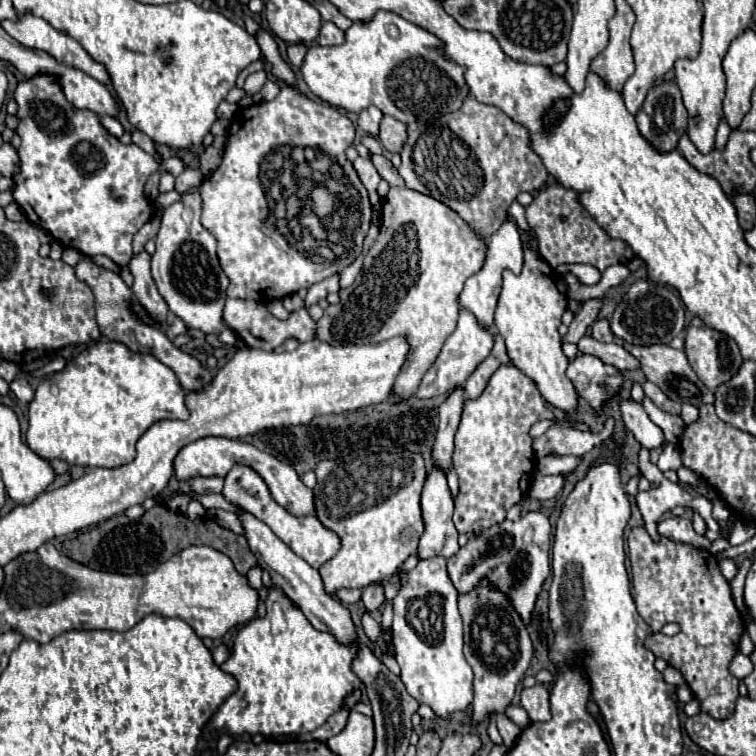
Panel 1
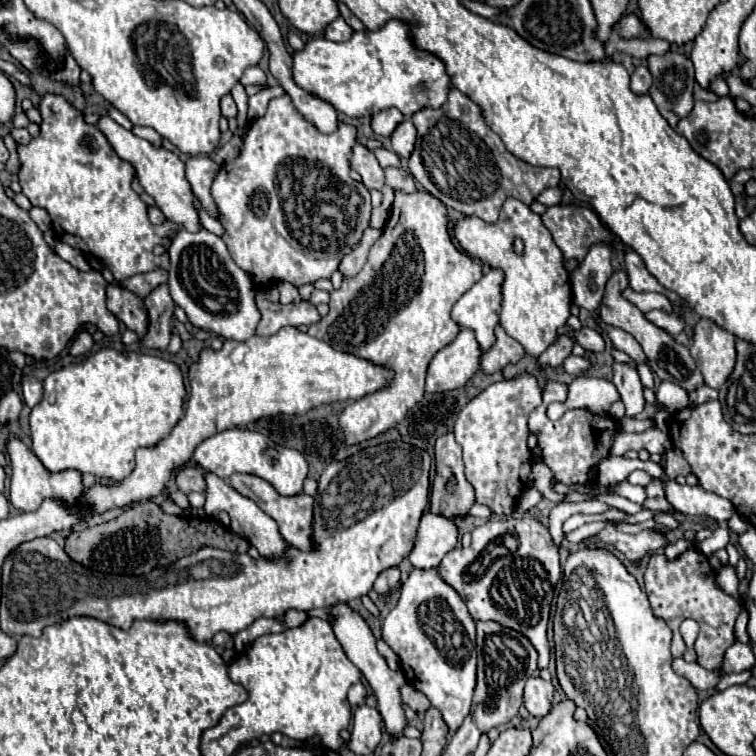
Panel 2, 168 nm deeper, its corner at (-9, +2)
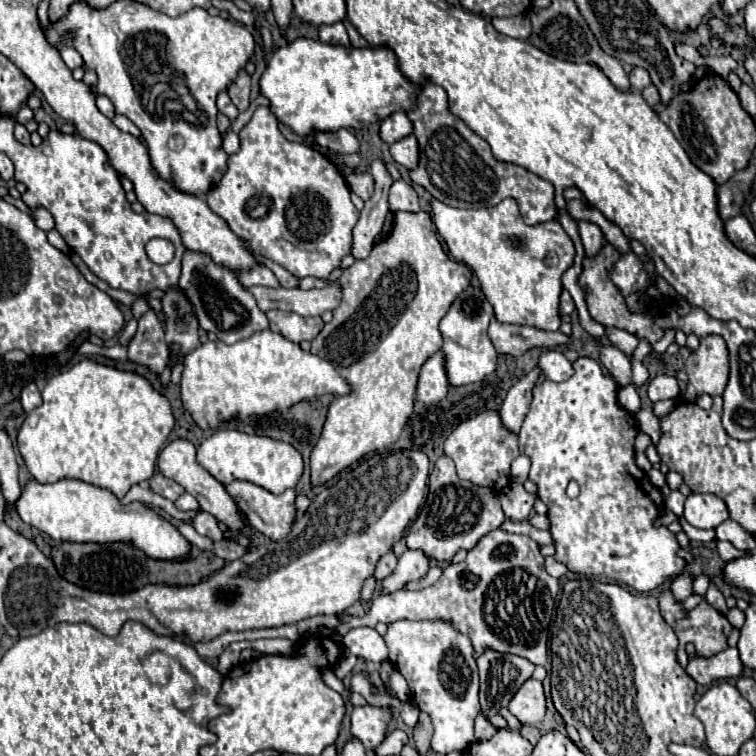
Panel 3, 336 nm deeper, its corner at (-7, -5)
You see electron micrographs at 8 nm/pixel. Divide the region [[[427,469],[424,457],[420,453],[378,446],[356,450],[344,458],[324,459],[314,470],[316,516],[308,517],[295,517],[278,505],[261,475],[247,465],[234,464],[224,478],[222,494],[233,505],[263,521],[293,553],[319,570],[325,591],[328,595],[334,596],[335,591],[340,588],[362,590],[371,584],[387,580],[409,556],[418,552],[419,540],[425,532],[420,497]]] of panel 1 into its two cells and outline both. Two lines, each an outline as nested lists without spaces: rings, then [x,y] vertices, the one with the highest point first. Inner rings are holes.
[[[378,446],[356,450],[344,458],[324,459],[318,463],[314,470],[316,516],[341,539],[341,548],[337,555],[319,568],[328,595],[334,596],[335,591],[340,588],[362,590],[371,584],[387,580],[409,556],[418,552],[419,540],[425,532],[420,497],[427,469],[420,453]]]
[[[234,464],[234,467],[224,478],[222,494],[233,505],[263,521],[281,541],[291,548],[293,553],[299,555],[301,559],[307,561],[311,567],[317,570],[324,566],[325,563],[328,563],[330,559],[333,559],[339,552],[339,548],[341,548],[341,539],[339,539],[337,533],[325,527],[317,519],[317,516],[295,517],[290,515],[281,505],[278,505],[273,500],[269,487],[267,487],[267,483],[265,483],[261,475],[247,465]]]

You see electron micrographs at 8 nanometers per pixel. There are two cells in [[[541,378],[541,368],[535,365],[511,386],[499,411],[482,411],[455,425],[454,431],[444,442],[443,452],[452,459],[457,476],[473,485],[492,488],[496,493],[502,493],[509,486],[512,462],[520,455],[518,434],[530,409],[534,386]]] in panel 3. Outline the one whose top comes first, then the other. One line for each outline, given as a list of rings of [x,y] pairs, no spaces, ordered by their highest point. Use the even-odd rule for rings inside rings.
[[[535,365],[528,374],[519,378],[504,397],[499,413],[502,423],[508,430],[519,434],[525,416],[530,409],[534,386],[543,378],[541,368]]]
[[[489,409],[455,425],[454,431],[444,442],[443,452],[452,459],[457,476],[461,479],[502,493],[511,483],[512,462],[520,455],[519,437],[504,426],[499,411]]]

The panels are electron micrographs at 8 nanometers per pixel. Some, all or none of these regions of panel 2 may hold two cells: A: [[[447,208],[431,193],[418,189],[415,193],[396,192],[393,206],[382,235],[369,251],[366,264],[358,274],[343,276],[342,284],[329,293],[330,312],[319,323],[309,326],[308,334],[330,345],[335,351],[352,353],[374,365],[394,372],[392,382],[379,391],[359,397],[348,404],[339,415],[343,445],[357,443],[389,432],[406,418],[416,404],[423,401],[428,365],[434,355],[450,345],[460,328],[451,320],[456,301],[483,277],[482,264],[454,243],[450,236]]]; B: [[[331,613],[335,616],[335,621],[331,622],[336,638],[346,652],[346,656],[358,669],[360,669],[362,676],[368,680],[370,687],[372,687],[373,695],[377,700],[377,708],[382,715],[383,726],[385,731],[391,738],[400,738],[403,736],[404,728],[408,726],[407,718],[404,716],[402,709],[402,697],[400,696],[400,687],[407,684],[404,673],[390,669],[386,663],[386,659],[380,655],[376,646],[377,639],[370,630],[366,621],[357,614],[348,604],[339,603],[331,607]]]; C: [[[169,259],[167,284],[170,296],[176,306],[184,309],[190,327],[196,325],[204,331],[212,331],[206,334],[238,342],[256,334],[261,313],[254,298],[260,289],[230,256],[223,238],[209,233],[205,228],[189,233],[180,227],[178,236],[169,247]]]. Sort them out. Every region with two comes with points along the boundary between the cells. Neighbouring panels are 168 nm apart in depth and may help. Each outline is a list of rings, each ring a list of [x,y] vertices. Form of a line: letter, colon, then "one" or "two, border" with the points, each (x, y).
A: one
B: one
C: one

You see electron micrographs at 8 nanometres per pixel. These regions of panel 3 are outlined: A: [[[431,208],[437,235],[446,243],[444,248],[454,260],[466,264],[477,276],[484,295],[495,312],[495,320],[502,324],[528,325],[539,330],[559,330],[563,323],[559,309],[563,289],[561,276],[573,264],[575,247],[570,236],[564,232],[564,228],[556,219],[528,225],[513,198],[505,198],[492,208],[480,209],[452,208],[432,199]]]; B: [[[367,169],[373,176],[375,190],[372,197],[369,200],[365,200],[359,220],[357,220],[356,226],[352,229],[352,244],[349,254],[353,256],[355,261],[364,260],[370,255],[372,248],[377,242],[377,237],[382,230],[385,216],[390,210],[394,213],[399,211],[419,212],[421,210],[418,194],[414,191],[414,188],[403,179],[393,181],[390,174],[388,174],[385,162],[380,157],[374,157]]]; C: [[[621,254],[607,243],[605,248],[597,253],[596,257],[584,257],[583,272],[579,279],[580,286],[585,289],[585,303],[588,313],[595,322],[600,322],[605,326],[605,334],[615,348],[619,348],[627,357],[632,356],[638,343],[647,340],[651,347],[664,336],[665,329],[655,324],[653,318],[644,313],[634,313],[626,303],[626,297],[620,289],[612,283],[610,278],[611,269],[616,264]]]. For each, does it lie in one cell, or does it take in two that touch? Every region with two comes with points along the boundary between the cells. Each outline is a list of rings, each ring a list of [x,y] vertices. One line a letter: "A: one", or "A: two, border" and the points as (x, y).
A: one
B: two, border (393, 181), (387, 193), (389, 210)
C: two, border (605, 327), (619, 327), (633, 333), (639, 340)

